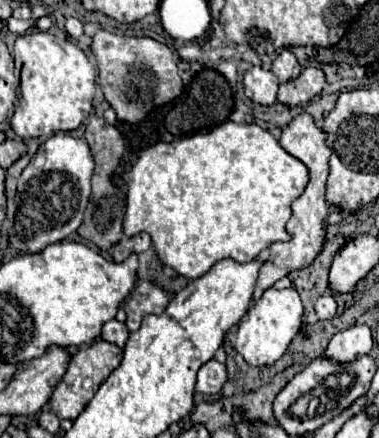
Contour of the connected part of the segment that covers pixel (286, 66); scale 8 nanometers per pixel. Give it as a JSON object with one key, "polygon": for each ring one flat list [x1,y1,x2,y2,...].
{"polygon":[[281,50,281,54,273,60,273,66,271,66,271,72,279,78,279,82,287,82,287,80,293,80,301,74,301,66,297,62,297,58,293,56,291,50]]}

